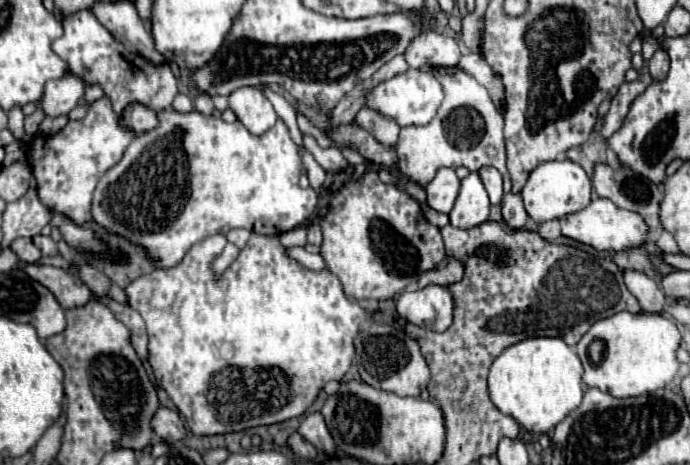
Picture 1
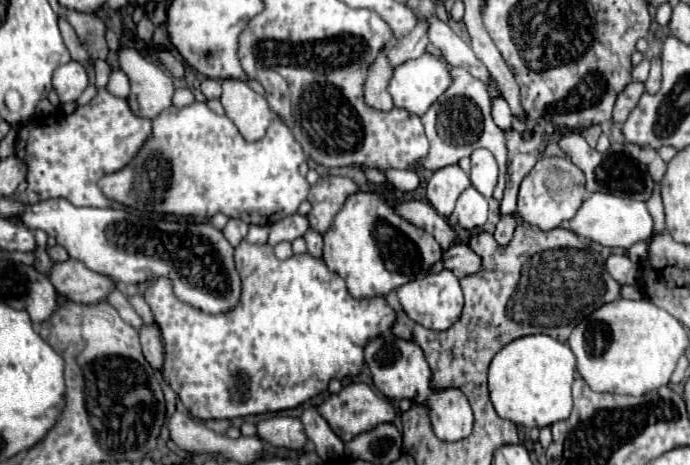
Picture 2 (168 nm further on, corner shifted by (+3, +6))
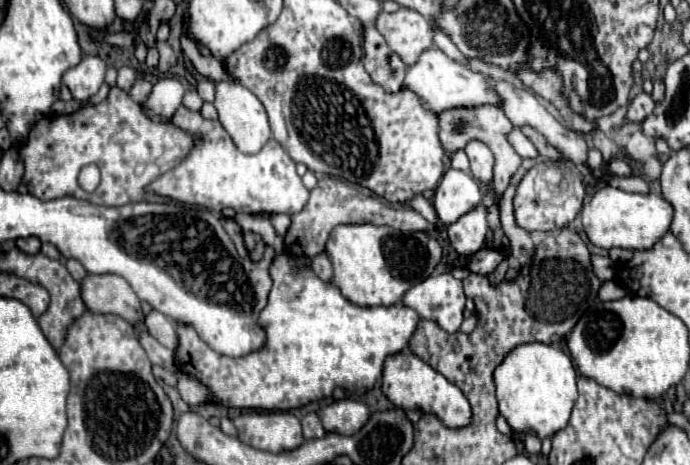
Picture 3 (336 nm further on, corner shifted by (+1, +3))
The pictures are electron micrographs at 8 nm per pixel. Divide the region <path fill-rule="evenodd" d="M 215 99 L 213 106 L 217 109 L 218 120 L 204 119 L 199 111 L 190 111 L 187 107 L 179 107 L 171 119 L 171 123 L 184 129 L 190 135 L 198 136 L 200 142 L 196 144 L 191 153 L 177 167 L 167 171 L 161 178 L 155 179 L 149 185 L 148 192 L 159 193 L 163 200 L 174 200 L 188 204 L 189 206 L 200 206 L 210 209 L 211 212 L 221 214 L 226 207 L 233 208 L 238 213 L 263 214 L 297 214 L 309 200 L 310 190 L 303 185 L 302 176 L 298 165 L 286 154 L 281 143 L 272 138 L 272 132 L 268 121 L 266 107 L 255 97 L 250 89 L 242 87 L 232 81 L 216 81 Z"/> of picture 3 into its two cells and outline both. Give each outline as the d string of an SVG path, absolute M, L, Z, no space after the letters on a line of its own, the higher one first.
M216 81L213 106L217 109L218 120L227 131L230 139L241 153L256 155L272 139L266 107L255 97L250 89L232 81Z
M179 107L171 123L201 140L184 161L149 185L149 194L159 193L163 200L200 206L217 214L231 207L237 214L266 213L270 216L285 213L291 216L307 204L310 190L303 185L300 171L298 175L295 171L298 165L275 138L270 139L256 155L247 155L237 149L219 120L204 119L199 111Z

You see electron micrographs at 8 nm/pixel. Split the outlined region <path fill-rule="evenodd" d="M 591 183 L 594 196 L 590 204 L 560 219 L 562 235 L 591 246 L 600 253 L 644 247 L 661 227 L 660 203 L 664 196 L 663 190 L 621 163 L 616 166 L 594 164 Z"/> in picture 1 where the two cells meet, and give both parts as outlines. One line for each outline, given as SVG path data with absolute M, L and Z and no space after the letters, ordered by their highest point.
M597 163L593 167L591 183L594 195L608 198L618 208L640 214L652 233L656 233L659 227L661 227L660 203L664 196L663 190L654 182L648 180L648 178L642 177L642 174L635 173L634 170L627 168L627 166L621 163L616 164L616 166Z
M592 196L586 208L560 219L561 233L567 238L591 246L594 250L622 251L627 248L644 247L653 238L653 233L640 214L618 208L608 198Z

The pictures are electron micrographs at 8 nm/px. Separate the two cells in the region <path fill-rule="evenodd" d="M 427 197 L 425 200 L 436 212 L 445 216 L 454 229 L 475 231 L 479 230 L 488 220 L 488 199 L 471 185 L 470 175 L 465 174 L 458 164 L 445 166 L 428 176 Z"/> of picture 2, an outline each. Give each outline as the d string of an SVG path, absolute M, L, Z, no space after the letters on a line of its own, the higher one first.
M453 164L432 172L428 177L431 180L427 182L427 197L424 198L436 212L448 218L460 194L471 185L470 175L465 174L458 164Z
M470 185L460 194L453 212L448 216L454 229L479 230L488 220L488 199Z

